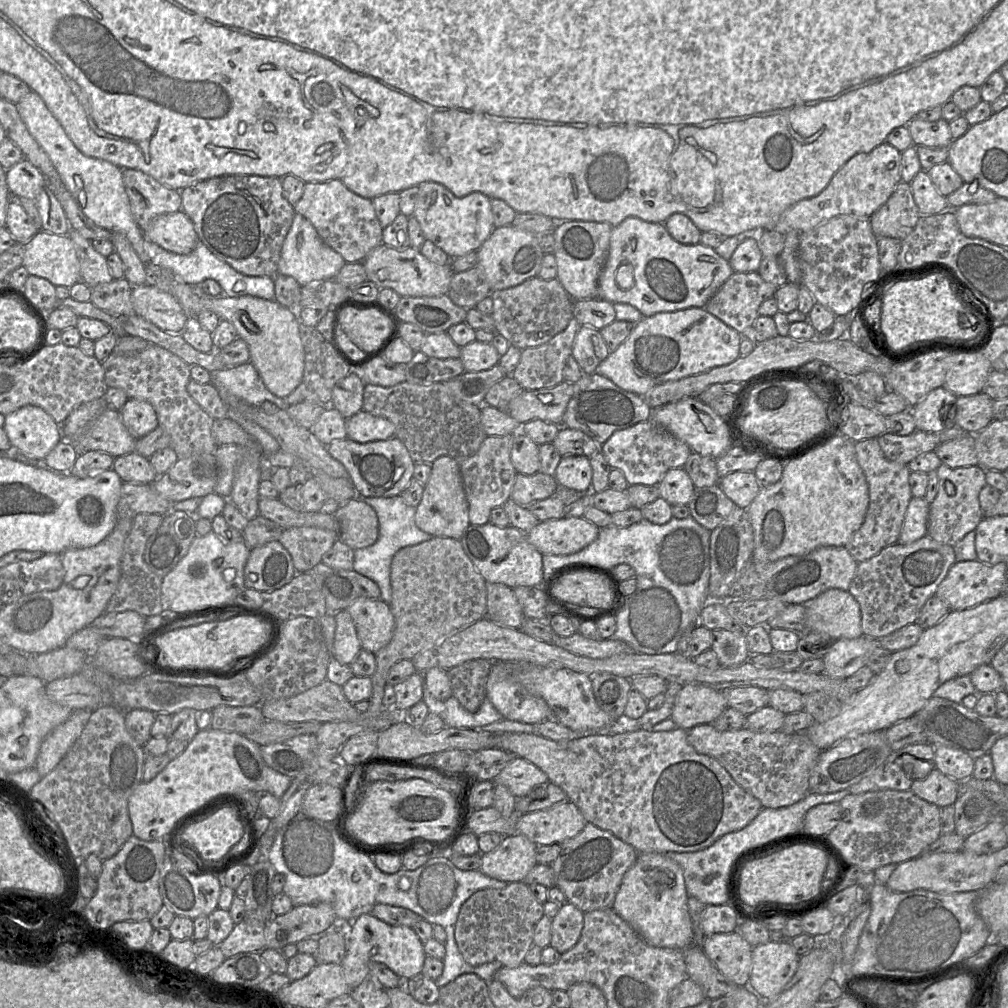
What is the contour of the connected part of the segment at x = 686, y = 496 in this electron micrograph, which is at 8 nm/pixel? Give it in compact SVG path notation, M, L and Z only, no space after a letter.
M684 467L670 469L658 484L660 497L671 505L687 505L696 487Z

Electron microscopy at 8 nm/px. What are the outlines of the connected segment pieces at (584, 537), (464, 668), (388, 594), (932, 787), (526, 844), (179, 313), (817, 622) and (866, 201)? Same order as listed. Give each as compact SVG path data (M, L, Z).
M562 517L540 521L526 533L528 541L542 554L573 554L590 543L600 528L582 517Z
M477 659L447 670L453 695L469 712L476 712L486 699L486 682L495 662Z
M360 497L376 513L379 523L377 541L366 548L354 550L353 571L373 580L380 589L380 599L387 604L392 600L391 564L395 554L408 546L428 541L433 536L420 530L415 523L416 508L405 504L402 497Z
M935 768L925 779L914 780L910 790L942 809L954 805L962 791L962 785Z
M520 833L504 836L497 848L481 854L480 870L491 878L507 883L523 881L537 865L537 847Z
M152 283L133 286L131 301L134 314L171 334L181 334L188 315L179 302L169 293Z
M828 589L805 607L806 632L825 634L834 641L863 635L860 606L848 590Z
M884 142L868 153L849 159L818 195L798 201L779 217L774 230L785 235L791 230L806 233L840 215L871 217L891 196L901 180L901 152Z

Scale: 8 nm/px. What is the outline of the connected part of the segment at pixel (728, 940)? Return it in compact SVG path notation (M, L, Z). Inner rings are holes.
M738 931L705 935L702 949L725 977L739 987L749 986L753 947Z

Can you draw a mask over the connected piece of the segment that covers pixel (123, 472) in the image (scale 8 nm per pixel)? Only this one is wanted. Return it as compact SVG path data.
M135 451L114 458L112 469L123 483L152 483L158 477L149 459Z

